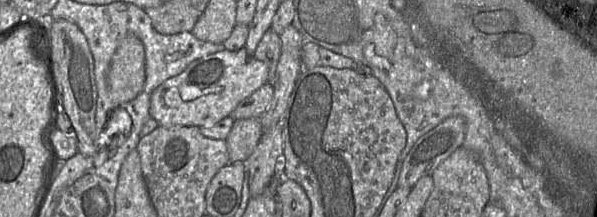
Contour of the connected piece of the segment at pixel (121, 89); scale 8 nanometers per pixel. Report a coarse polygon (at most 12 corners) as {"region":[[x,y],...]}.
{"region":[[126,36],[109,68],[118,104],[144,91],[142,41]]}

